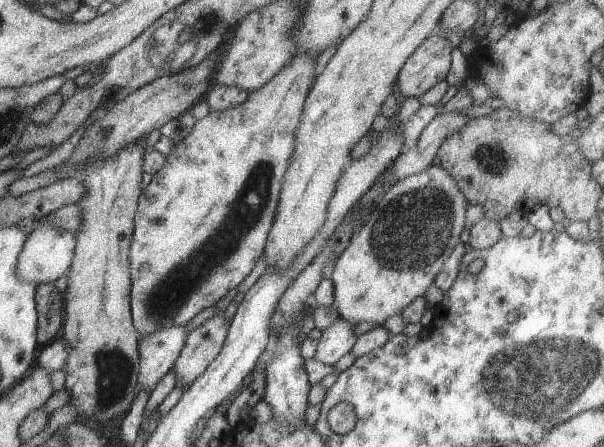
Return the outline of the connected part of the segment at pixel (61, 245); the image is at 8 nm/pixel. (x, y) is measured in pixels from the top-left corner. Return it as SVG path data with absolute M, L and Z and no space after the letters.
M46 224L36 225L36 229L26 237L25 244L17 259L16 275L18 279L35 283L36 285L54 284L55 281L67 275L75 250L75 237L70 230L59 230Z

